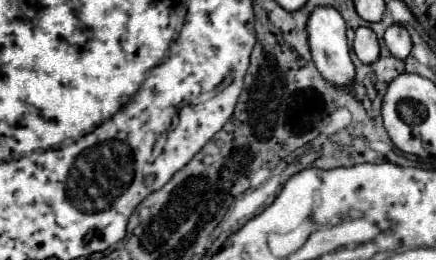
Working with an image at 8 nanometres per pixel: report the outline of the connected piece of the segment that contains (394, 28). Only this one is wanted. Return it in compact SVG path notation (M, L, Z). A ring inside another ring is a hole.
M391 25L385 31L385 45L393 57L405 59L411 53L411 35L403 25Z

